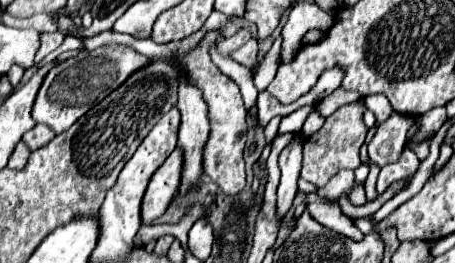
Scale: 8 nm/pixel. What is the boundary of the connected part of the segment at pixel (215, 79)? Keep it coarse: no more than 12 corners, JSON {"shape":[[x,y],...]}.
{"shape":[[208,31],[178,59],[210,107],[204,171],[222,191],[244,185],[246,109],[210,61]]}

